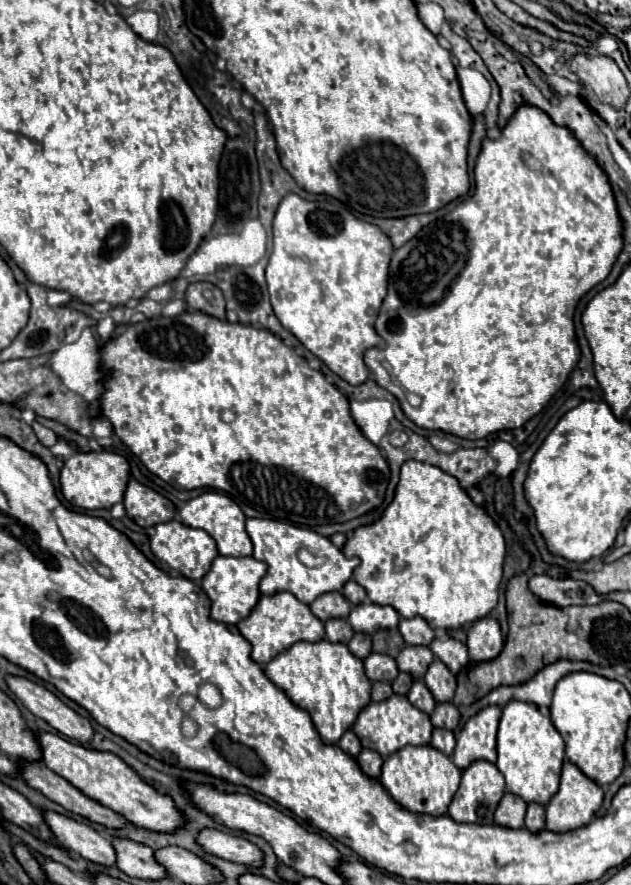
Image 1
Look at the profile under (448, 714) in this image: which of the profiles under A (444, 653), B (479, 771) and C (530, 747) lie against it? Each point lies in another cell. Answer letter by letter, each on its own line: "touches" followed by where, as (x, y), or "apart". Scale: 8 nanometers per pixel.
A: apart
B: apart
C: apart

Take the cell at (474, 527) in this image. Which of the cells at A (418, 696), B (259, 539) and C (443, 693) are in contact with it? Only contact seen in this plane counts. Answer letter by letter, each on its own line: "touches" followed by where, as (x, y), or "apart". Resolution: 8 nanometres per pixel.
A: apart
B: touches (351, 556)
C: apart

